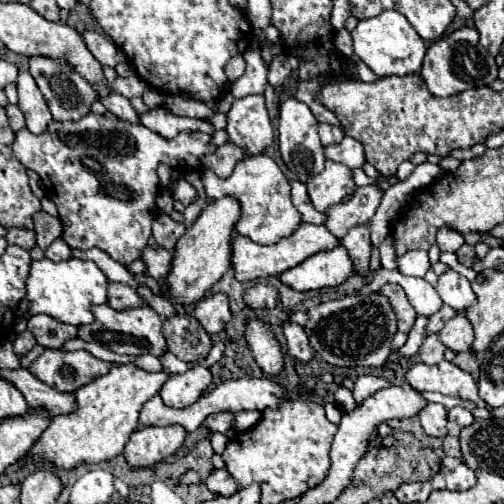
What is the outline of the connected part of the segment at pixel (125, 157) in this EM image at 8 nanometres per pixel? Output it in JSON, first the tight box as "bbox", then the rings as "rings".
{"bbox":[14,111,216,265],"rings":[[[110,111],[106,115],[88,113],[80,121],[64,121],[50,123],[50,131],[46,129],[42,135],[32,135],[28,129],[22,129],[14,139],[14,155],[26,167],[34,169],[44,183],[46,195],[52,197],[58,207],[58,215],[64,227],[62,239],[70,247],[90,249],[100,247],[112,259],[122,265],[130,265],[132,261],[142,257],[142,251],[148,245],[148,237],[152,235],[152,223],[158,217],[156,195],[158,195],[158,163],[166,163],[172,169],[182,173],[192,171],[202,155],[212,153],[216,147],[210,145],[210,135],[206,133],[180,133],[176,139],[162,139],[154,131],[144,125],[134,125],[118,119]]]}

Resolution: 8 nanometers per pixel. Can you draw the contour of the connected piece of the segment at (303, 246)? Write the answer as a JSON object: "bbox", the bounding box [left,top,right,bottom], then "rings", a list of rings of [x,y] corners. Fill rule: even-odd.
{"bbox":[232,223,340,281],"rings":[[[302,223],[290,237],[284,237],[276,241],[274,245],[260,245],[254,243],[252,239],[246,237],[234,237],[232,241],[232,267],[236,271],[238,281],[250,281],[250,279],[260,279],[260,277],[270,277],[270,275],[280,275],[310,255],[316,255],[318,251],[330,251],[340,245],[340,239],[334,239],[330,231],[324,225],[312,225],[312,223]]]}

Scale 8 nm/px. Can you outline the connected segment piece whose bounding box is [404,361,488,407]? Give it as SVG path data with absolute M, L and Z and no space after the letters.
M440 361L436 365L416 363L406 371L404 379L416 391L438 391L442 395L468 399L478 407L488 407L478 397L478 383L450 361Z

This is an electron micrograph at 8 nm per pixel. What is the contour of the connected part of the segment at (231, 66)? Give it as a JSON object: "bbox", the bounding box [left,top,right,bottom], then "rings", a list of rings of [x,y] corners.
{"bbox":[226,55,246,81],"rings":[[[236,55],[234,59],[230,59],[230,63],[226,63],[226,75],[230,81],[236,81],[246,69],[246,61],[242,55]]]}

